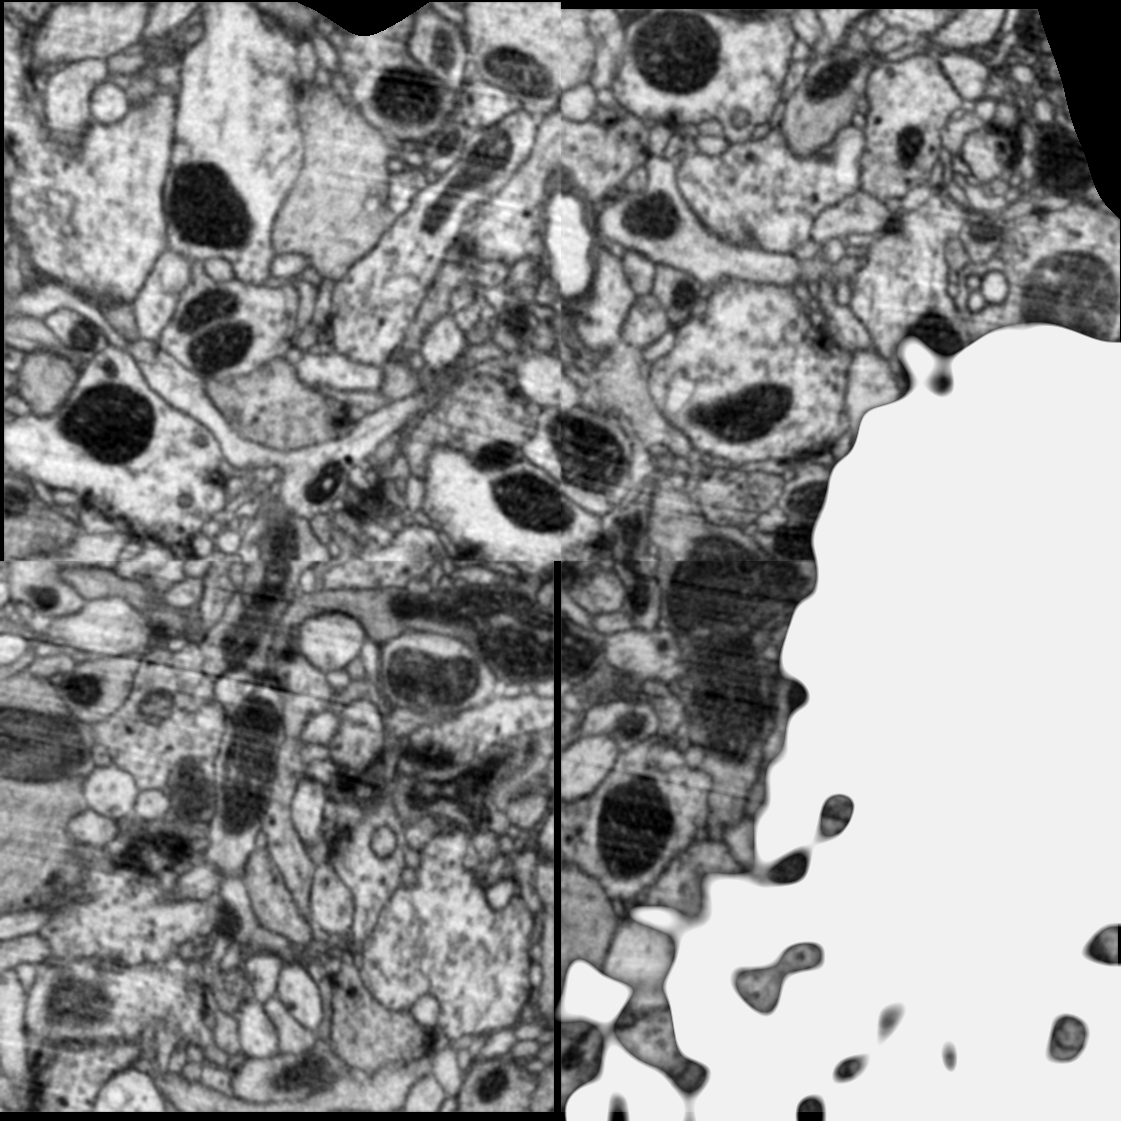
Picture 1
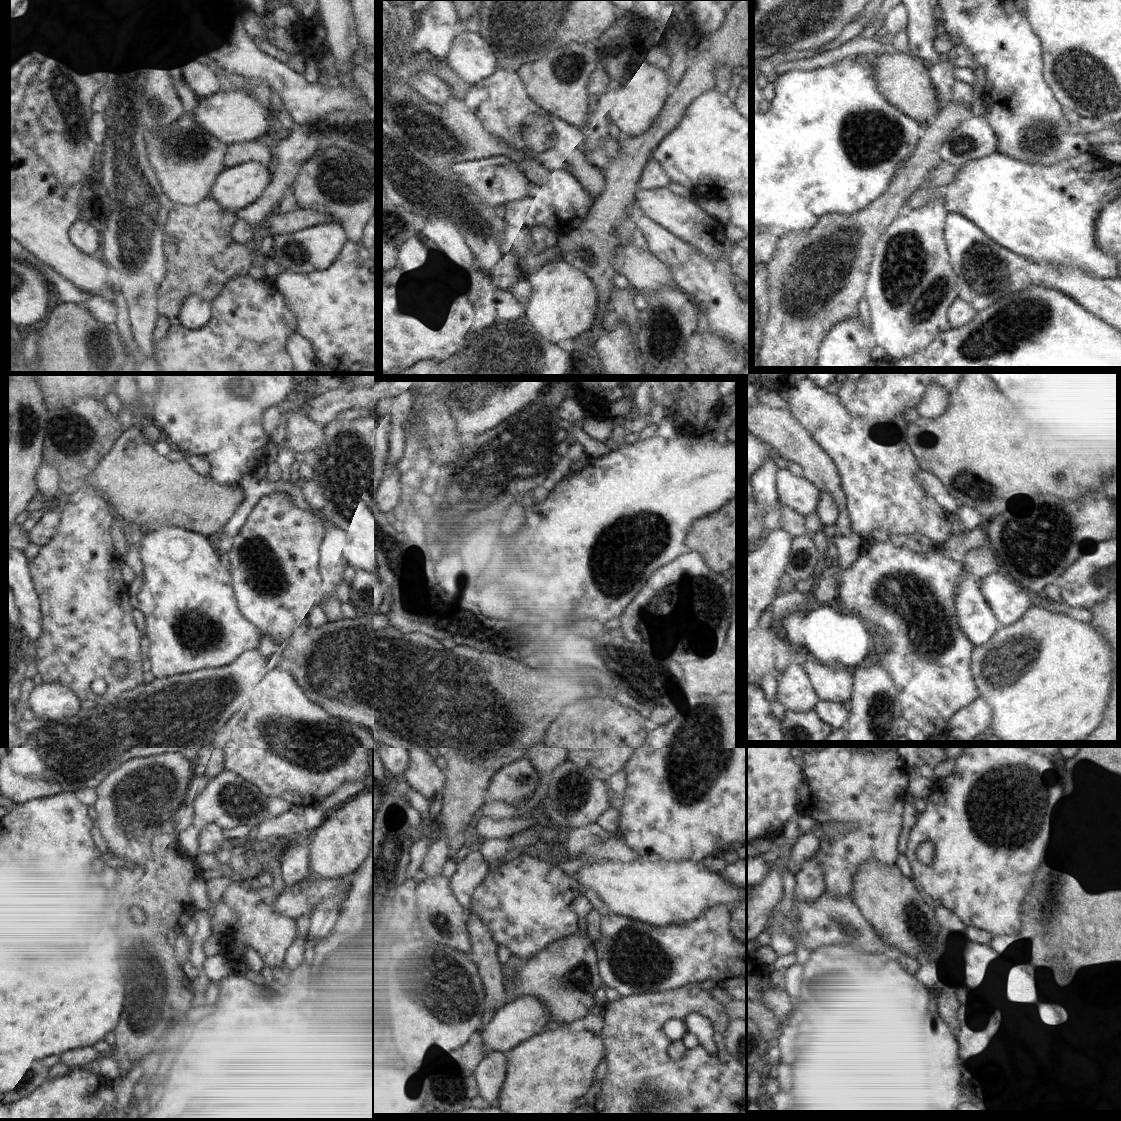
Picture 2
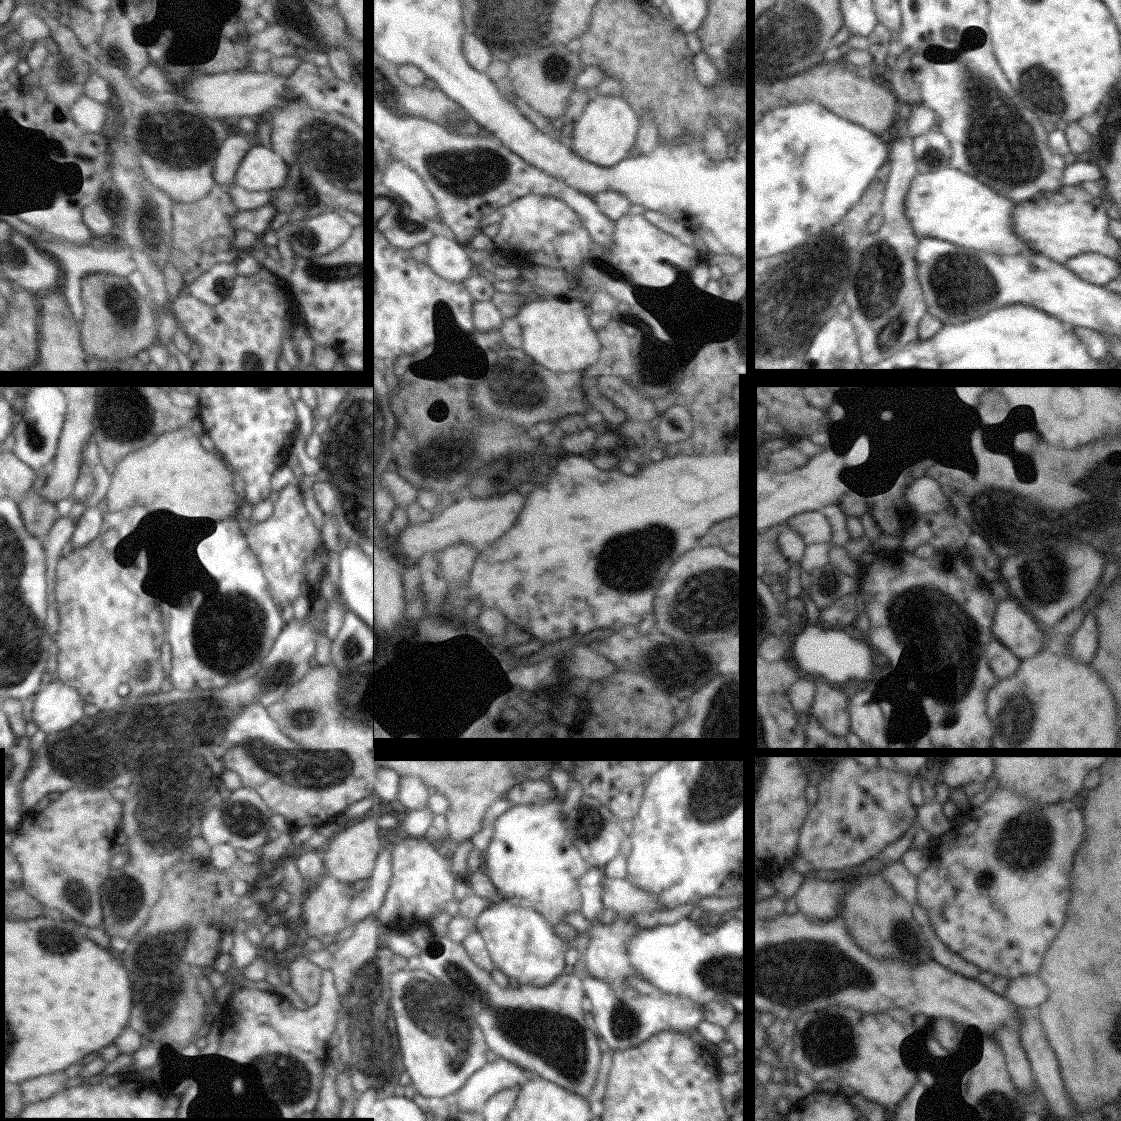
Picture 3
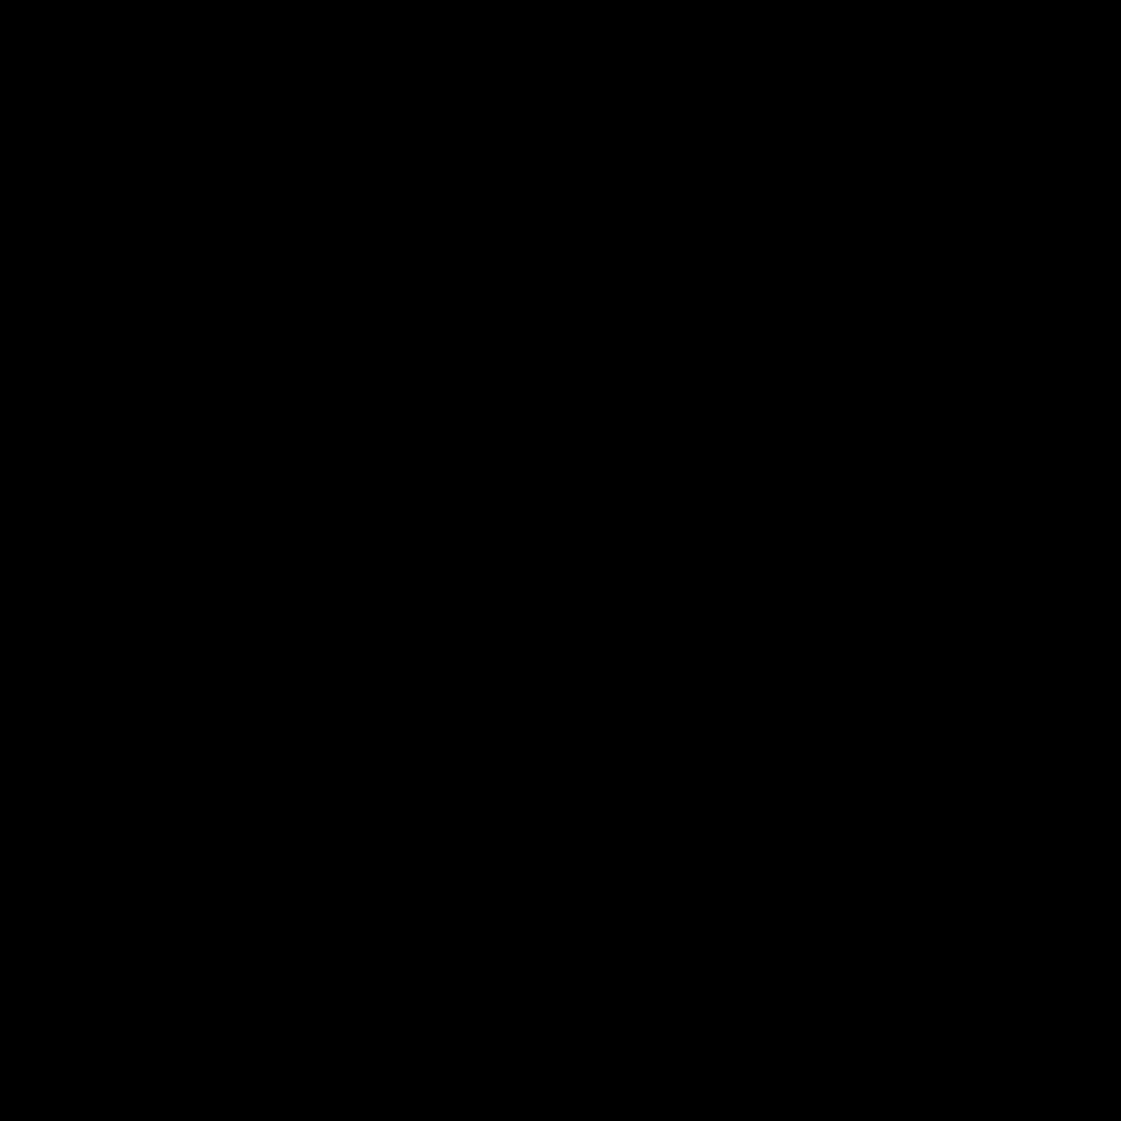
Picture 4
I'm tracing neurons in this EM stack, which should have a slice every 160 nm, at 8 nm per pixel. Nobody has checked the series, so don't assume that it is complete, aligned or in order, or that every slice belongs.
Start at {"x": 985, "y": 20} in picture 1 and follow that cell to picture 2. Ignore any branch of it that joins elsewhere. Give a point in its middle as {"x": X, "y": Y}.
{"x": 939, "y": 1043}

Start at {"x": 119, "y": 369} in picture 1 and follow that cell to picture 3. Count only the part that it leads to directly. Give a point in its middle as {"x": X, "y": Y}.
{"x": 802, "y": 170}

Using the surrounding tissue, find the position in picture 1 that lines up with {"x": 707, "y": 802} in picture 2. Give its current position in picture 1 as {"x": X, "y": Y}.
{"x": 776, "y": 372}

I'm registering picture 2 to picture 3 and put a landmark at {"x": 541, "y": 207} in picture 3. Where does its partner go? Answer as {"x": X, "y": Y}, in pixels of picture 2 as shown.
{"x": 573, "y": 186}

